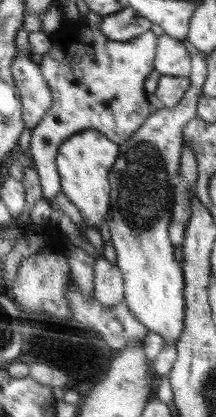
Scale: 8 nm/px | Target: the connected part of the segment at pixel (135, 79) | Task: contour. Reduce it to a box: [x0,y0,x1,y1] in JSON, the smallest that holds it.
[31,17,157,199]

